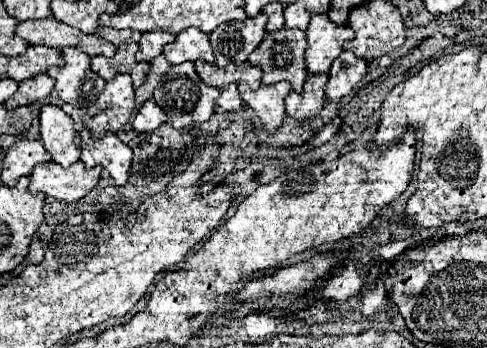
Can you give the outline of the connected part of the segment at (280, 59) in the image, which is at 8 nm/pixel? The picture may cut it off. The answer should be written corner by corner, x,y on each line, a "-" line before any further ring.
279,29
273,33
267,33
265,39
259,43
259,47
249,55
251,65
259,65
263,71
263,85
275,85
279,81
289,81
295,91
303,89
303,83
307,79
307,67
303,53
307,49
305,33
301,29

